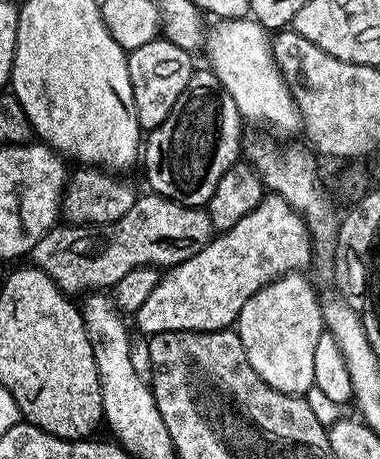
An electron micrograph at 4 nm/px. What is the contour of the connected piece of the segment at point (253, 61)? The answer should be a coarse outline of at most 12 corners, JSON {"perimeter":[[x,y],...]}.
{"perimeter":[[261,23],[207,28],[207,66],[241,116],[301,130]]}

